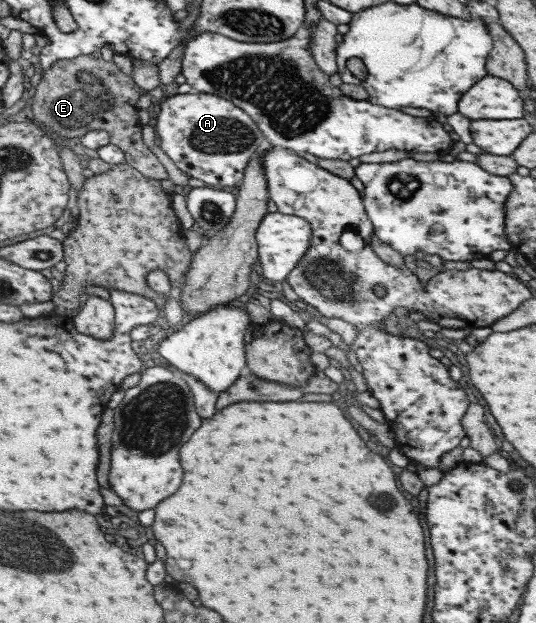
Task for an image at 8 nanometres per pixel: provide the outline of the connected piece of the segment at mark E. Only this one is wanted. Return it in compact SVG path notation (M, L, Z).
M92 55L76 56L69 60L56 60L53 67L42 72L40 81L35 87L32 98L31 114L36 122L49 128L59 137L77 138L92 130L105 130L109 135L109 143L114 144L124 152L124 163L134 168L147 178L160 181L167 179L167 172L157 161L155 155L141 141L142 125L137 118L138 109L135 104L139 95L144 92L130 76L125 76L113 61L94 58Z

